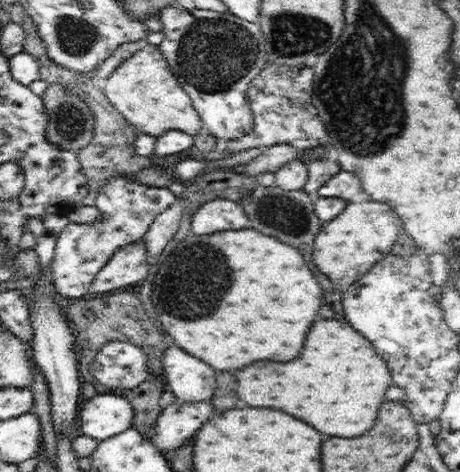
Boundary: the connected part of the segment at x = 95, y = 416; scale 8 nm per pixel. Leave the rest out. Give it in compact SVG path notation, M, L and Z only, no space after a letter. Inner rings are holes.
M111 392L97 393L83 402L78 413L78 434L103 441L133 427L131 402Z

